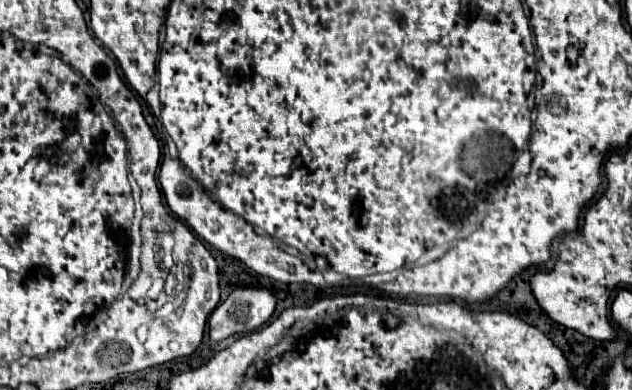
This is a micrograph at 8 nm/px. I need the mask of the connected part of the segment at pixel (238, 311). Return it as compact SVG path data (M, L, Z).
M234 289L210 315L210 341L220 343L230 335L258 329L274 313L274 307L276 299L268 289Z

